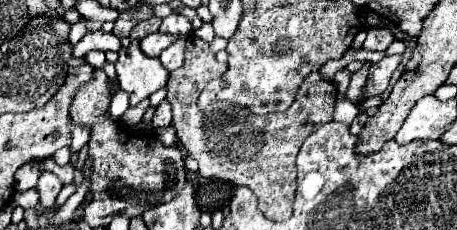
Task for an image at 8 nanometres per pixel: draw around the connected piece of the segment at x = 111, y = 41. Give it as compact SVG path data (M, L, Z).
M94 31L86 33L84 39L74 47L74 57L84 57L92 49L100 51L120 51L120 39L114 33L104 33L104 31Z

